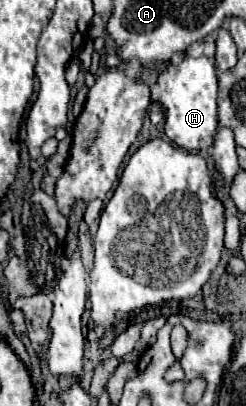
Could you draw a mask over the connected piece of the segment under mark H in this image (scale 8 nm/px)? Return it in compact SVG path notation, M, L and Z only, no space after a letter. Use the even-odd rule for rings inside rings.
M185 56L177 66L169 64L167 70L159 74L157 86L159 86L159 102L165 108L165 134L185 150L207 152L209 142L213 142L213 130L217 130L217 74L213 62L207 56L199 58Z

